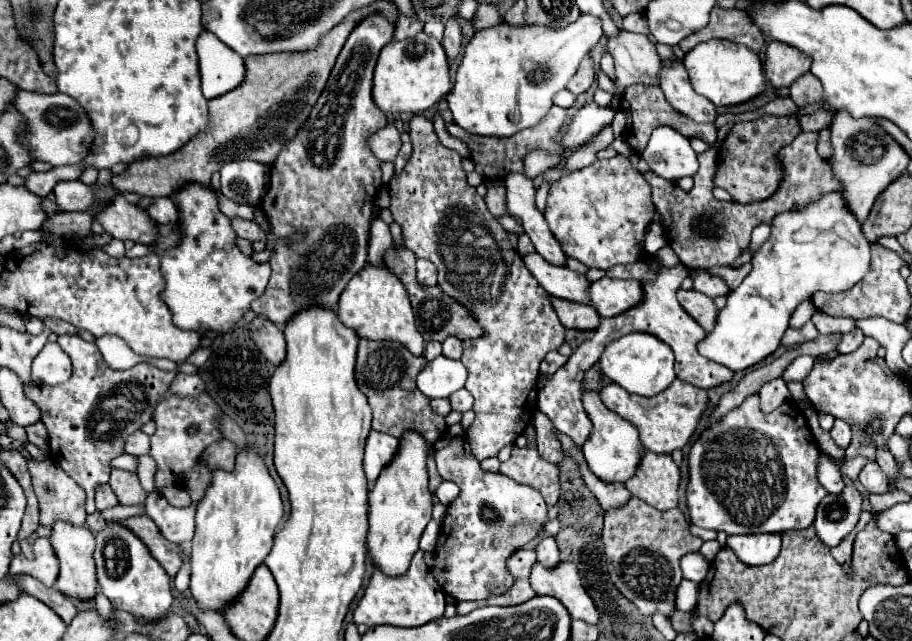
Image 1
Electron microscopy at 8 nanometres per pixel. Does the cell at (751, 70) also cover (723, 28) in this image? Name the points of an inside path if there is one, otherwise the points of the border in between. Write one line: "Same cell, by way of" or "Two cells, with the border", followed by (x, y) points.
Two cells, with the border (685, 53), (688, 53), (696, 44), (706, 40), (724, 39), (736, 44), (743, 44), (750, 48), (750, 50), (762, 54)

